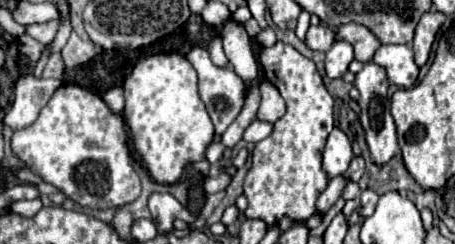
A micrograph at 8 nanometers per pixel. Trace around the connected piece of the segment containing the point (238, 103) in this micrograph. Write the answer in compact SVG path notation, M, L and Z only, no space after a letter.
M195 46L189 54L187 54L187 60L191 62L191 66L195 68L197 72L197 78L199 78L199 96L201 100L205 102L205 108L213 120L213 126L215 126L215 134L223 134L227 130L227 126L237 118L237 114L241 112L243 108L243 100L245 100L245 84L243 80L235 74L233 68L219 68L211 62L211 56L205 48L201 46Z

